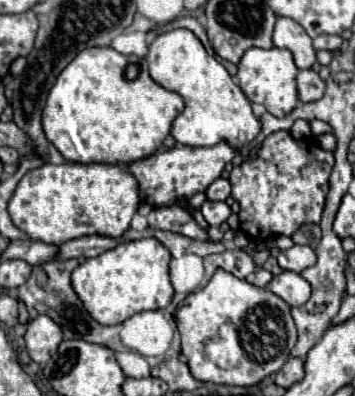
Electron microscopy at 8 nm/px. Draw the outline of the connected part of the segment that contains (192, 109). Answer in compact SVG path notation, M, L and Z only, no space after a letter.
M173 29L159 35L147 53L151 77L165 89L183 97L185 109L177 115L171 135L187 147L211 147L219 141L229 141L237 149L251 143L261 131L259 119L251 111L251 101L227 73L227 69L211 57L201 41L189 29Z

